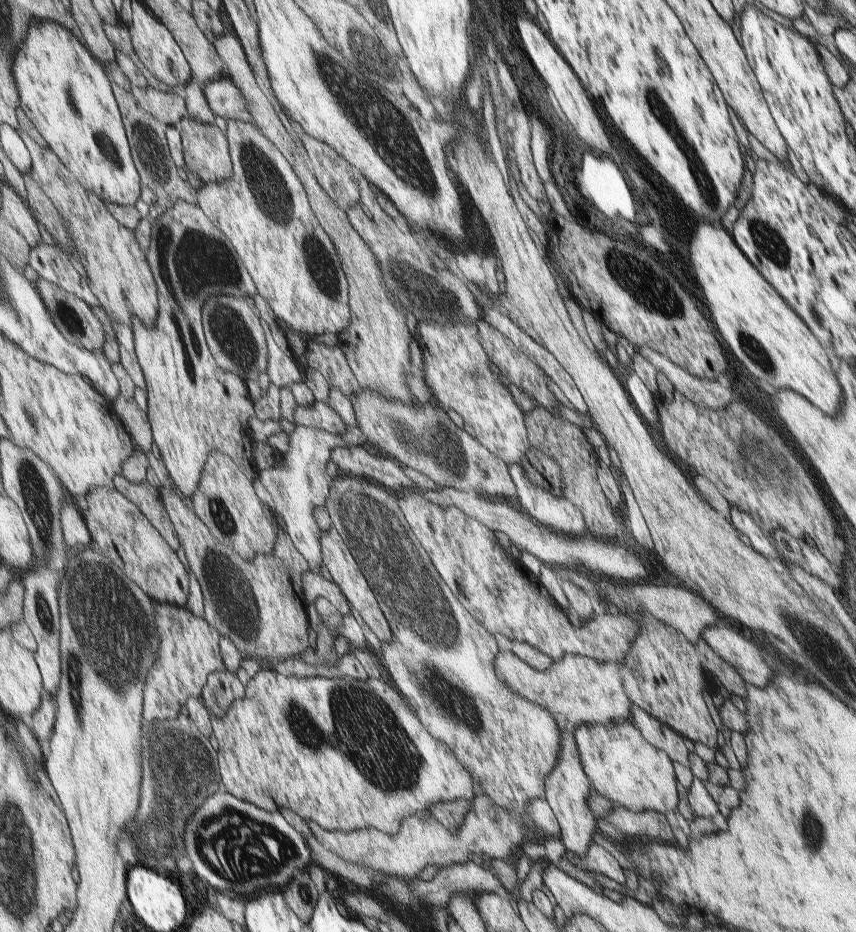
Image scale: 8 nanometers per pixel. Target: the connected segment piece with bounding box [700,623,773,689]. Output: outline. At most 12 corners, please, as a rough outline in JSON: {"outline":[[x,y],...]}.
{"outline":[[726,623],[700,636],[744,684],[761,689],[773,670],[760,650]]}

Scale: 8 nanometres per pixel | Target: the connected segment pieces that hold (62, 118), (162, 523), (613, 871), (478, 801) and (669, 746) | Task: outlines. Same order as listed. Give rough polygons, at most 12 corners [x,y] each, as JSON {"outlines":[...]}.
{"outlines":[[[29,28],[19,107],[77,181],[135,206],[111,77],[69,28]],[[118,475],[116,490],[149,518],[173,550],[179,536],[161,500],[147,480],[138,484]],[[590,841],[583,856],[566,857],[583,872],[606,876],[625,885],[617,861],[601,846]],[[543,798],[525,814],[471,800],[455,832],[425,811],[401,830],[329,831],[327,850],[395,877],[511,848],[560,826]],[[633,704],[633,726],[673,765],[689,768],[677,732]]]}

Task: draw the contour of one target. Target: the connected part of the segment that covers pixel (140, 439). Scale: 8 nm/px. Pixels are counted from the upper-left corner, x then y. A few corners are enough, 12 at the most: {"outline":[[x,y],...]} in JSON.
{"outline":[[123,393],[110,404],[139,449],[155,440],[148,412]]}

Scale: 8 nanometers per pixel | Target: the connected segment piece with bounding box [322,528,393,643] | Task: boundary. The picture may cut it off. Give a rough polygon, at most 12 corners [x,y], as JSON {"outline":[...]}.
{"outline":[[335,528],[322,532],[326,568],[381,643],[393,630]]}

